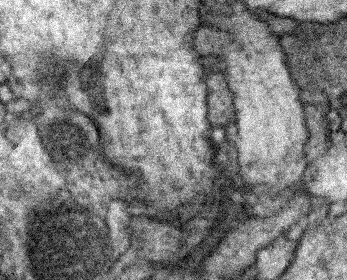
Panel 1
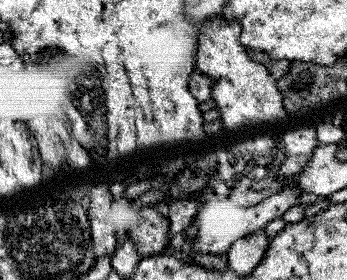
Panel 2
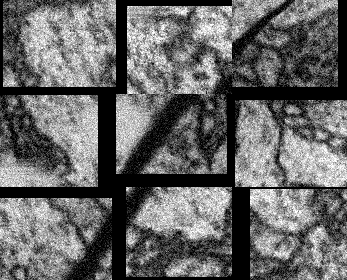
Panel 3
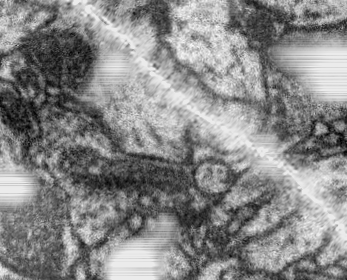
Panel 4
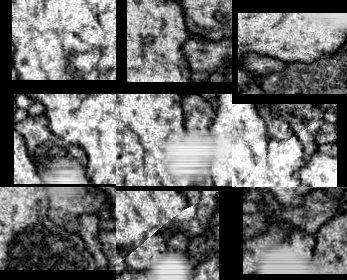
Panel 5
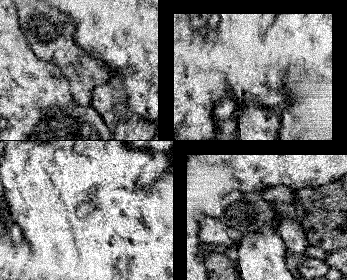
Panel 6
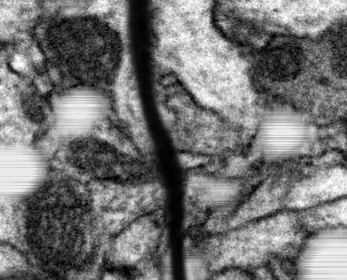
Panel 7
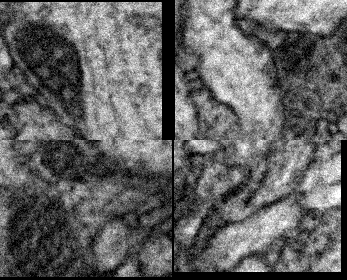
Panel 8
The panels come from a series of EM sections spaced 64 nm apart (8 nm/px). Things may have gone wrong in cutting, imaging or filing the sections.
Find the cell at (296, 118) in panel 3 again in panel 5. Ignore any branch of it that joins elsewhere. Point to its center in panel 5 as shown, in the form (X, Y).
(327, 135)

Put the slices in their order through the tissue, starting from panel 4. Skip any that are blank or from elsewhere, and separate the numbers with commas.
4, 7, 8, 2, 1, 5, 6, 3

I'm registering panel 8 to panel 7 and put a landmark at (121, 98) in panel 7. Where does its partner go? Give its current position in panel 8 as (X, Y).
(89, 107)

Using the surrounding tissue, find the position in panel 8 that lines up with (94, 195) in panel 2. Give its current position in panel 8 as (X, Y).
(102, 221)

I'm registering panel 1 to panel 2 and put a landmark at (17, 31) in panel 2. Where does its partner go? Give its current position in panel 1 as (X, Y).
(7, 25)

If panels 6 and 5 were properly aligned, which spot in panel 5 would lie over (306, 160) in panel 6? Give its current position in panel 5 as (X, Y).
(299, 34)

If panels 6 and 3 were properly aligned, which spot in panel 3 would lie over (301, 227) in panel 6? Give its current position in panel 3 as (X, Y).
(281, 70)

